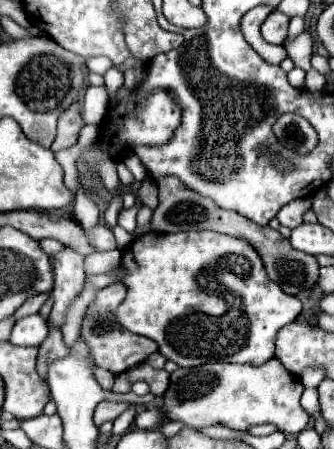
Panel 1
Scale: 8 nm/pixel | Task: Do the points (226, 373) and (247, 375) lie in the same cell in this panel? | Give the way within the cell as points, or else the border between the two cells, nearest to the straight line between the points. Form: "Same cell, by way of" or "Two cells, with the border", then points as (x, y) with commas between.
Same cell, by way of (237, 375)

